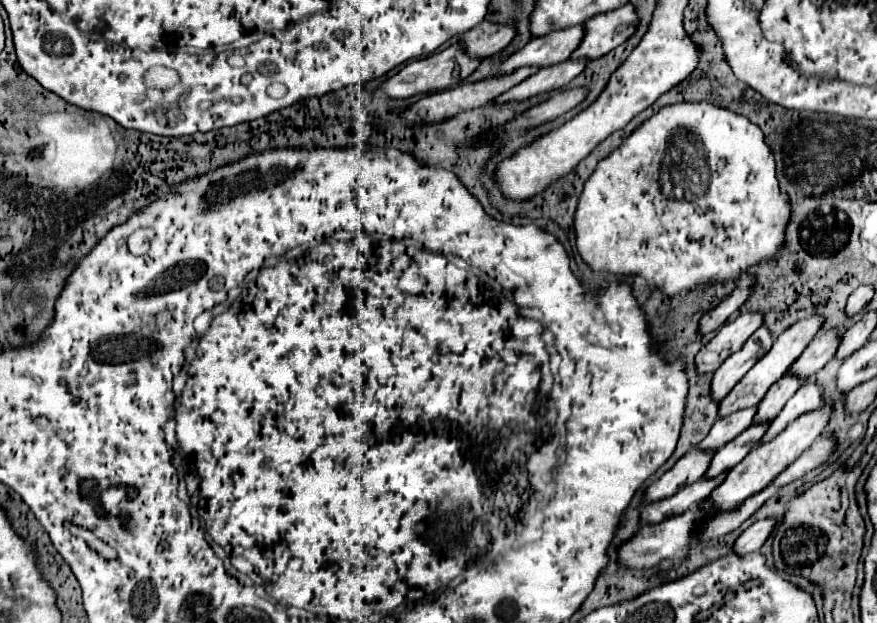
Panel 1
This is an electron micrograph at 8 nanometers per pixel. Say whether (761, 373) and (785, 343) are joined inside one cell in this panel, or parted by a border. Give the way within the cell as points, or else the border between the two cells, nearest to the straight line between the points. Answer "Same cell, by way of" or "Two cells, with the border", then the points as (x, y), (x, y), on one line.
Same cell, by way of (776, 359)

